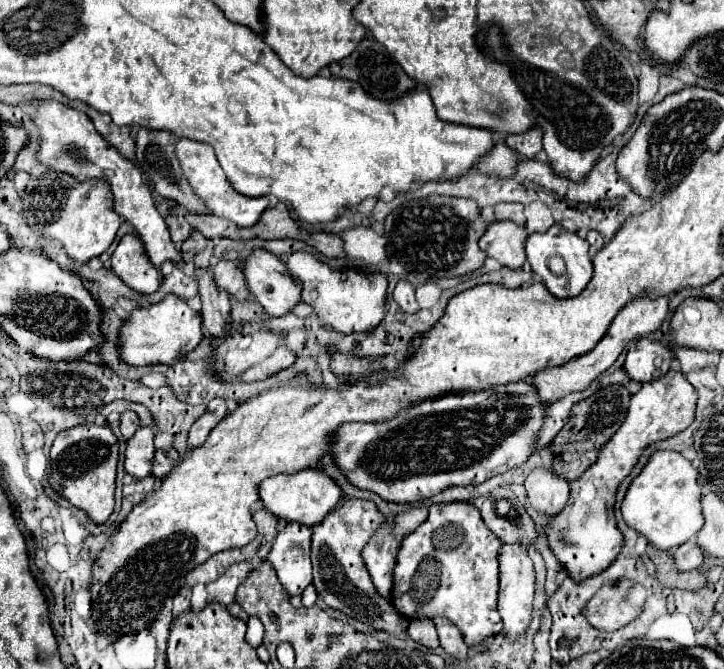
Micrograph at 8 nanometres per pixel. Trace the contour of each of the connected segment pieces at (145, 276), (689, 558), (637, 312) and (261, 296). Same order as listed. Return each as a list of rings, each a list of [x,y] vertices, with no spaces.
[[[127,234],[117,244],[111,256],[111,270],[135,292],[153,294],[161,284],[159,270],[153,266],[149,256],[145,256],[143,244],[137,236]]]
[[[685,542],[671,552],[673,552],[673,560],[679,572],[691,572],[703,562],[703,552],[695,542]]]
[[[641,296],[641,300],[633,300],[633,304],[627,304],[625,308],[621,308],[621,312],[617,312],[617,316],[613,318],[607,336],[603,336],[593,350],[565,362],[563,366],[547,368],[543,372],[537,372],[537,376],[529,378],[529,382],[539,390],[541,402],[551,404],[551,402],[555,402],[555,400],[559,400],[559,398],[563,398],[571,392],[585,390],[601,372],[605,372],[617,360],[617,356],[627,348],[629,342],[657,330],[661,326],[663,318],[667,316],[667,310],[669,310],[669,296],[657,296],[657,298]]]
[[[255,248],[249,256],[245,256],[241,260],[241,266],[243,266],[243,276],[245,276],[245,282],[247,282],[251,296],[263,306],[263,310],[269,316],[283,316],[295,304],[301,302],[301,282],[297,278],[289,276],[287,266],[277,256],[269,254],[267,250]]]

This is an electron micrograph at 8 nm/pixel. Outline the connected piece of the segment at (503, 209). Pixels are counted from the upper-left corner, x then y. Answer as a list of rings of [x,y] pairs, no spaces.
[[[497,204],[495,206],[495,220],[511,220],[519,226],[525,224],[523,206],[521,204]]]

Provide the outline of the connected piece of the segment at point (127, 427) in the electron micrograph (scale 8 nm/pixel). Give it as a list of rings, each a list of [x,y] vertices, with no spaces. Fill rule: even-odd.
[[[127,410],[121,414],[121,434],[125,440],[129,440],[139,428],[141,428],[141,424],[139,424],[139,416],[135,412]]]

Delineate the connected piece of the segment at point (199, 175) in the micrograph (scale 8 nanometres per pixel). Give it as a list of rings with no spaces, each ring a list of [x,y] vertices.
[[[177,140],[175,152],[177,152],[177,160],[181,164],[181,170],[183,170],[185,178],[189,180],[189,186],[193,188],[193,192],[197,192],[197,196],[201,196],[203,204],[215,216],[225,218],[237,226],[251,226],[253,222],[259,220],[263,210],[269,206],[267,198],[249,198],[249,196],[241,196],[239,192],[233,190],[233,186],[225,178],[223,168],[219,166],[215,152],[209,144],[201,144],[201,142],[193,142],[193,140]]]

